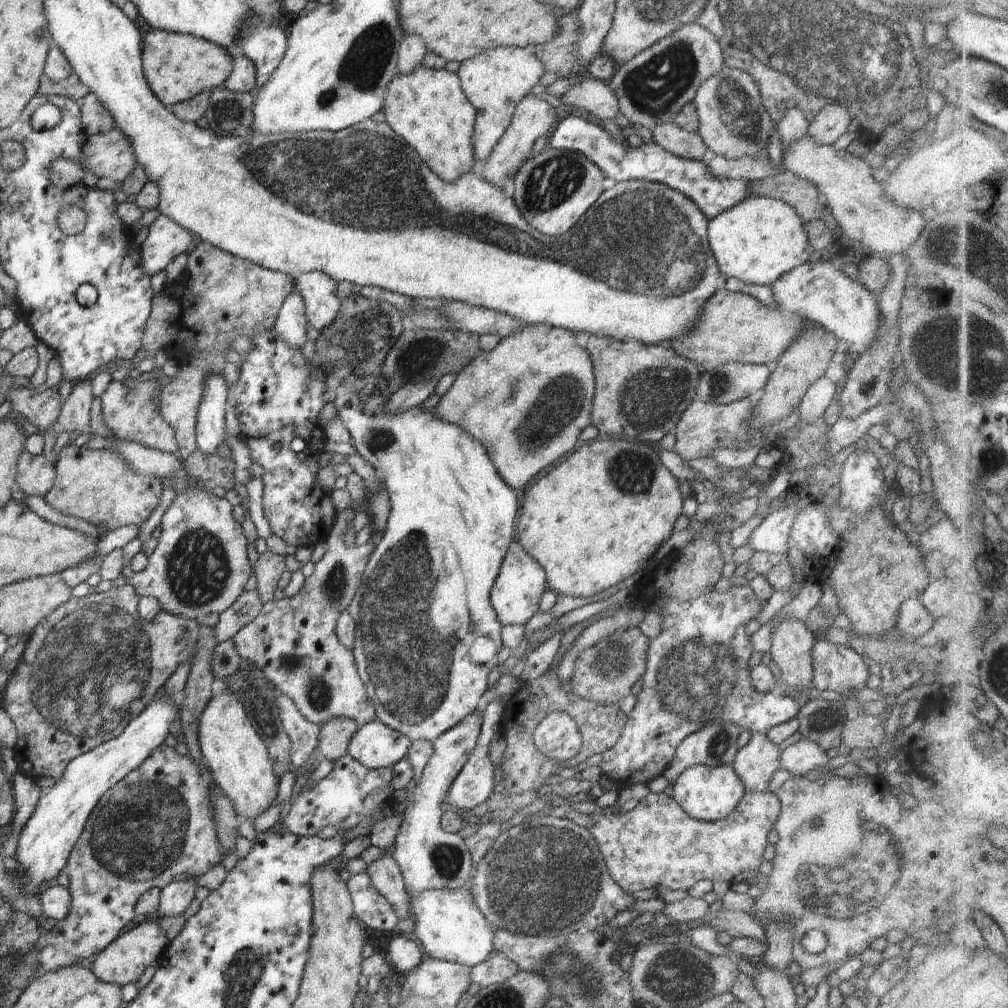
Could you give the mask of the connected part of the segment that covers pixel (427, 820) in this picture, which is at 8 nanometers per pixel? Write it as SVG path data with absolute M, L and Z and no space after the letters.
M474 712L433 740L432 756L420 778L408 790L406 810L401 815L393 853L393 859L400 867L408 893L421 893L426 889L460 888L472 870L470 849L458 833L448 833L441 827L441 816L450 785L475 749L481 729L481 718Z

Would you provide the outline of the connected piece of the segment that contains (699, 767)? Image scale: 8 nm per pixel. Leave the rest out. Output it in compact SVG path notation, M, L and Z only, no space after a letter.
M697 764L684 768L680 776L672 785L673 797L689 815L701 821L717 821L718 819L727 817L733 808L741 801L744 793L747 792L740 777L735 773L732 765L716 765L709 767L707 764Z

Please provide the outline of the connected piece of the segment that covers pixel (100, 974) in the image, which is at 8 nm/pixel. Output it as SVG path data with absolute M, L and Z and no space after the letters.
M152 919L134 926L122 936L117 936L104 950L97 953L88 965L96 978L102 982L118 985L122 987L128 982L137 982L140 975L146 970L147 966L158 962L161 952L169 943L171 936L163 932L158 925L158 921Z

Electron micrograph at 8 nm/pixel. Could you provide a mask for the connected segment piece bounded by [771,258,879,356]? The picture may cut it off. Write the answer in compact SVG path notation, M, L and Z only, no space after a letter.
M824 259L802 263L771 284L779 310L794 317L820 323L839 339L849 342L849 351L860 356L868 350L878 332L878 301L858 280L850 278Z

